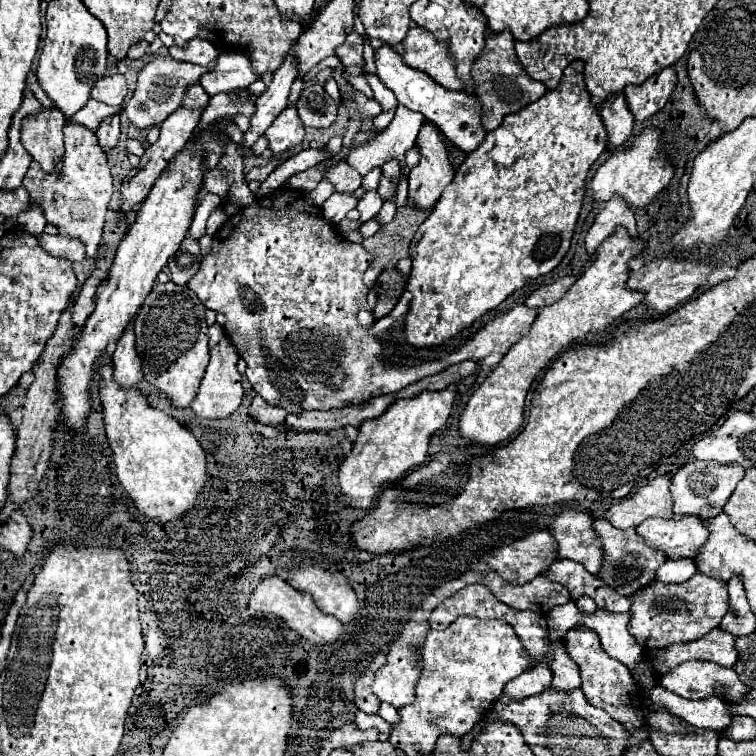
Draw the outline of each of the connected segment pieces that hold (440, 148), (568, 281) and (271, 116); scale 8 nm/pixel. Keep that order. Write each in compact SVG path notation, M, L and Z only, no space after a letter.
M422 125L416 143L420 145L420 163L408 177L408 201L424 211L432 209L444 189L454 179L454 167L448 159L448 147L434 125Z
M566 275L550 285L544 285L540 289L536 289L528 299L526 305L528 307L544 307L544 305L552 305L554 301L558 301L560 297L564 297L564 293L570 289L570 285L574 283L574 279L578 279L578 275Z
M292 51L280 65L280 69L274 73L274 79L270 87L256 99L256 109L250 117L250 129L244 131L242 143L238 143L238 153L244 155L256 141L258 137L264 135L266 127L276 119L276 115L286 107L286 99L290 93L290 85L296 79L296 59Z

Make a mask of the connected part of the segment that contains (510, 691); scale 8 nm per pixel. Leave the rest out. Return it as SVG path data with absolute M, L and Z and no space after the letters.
M544 655L542 661L538 661L532 669L528 669L520 677L512 679L504 687L504 695L512 697L512 699L522 699L522 697L530 697L530 695L536 695L536 693L542 693L544 689L548 689L552 683L552 669L548 667L548 663L550 663L550 655Z

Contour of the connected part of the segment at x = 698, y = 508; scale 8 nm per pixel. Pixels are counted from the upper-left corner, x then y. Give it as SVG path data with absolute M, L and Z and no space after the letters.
M690 459L678 473L672 477L672 499L674 499L674 513L676 515L700 515L700 517L716 517L722 513L728 497L732 495L736 483L744 477L744 469L740 465L720 465L716 461L700 461Z

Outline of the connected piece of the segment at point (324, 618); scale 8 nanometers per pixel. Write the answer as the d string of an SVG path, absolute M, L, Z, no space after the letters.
M266 577L264 581L260 581L260 585L254 589L250 601L248 601L248 609L252 615L256 613L270 613L270 615L276 615L280 617L290 629L294 629L300 637L316 643L316 645L330 645L334 643L338 637L344 635L344 625L332 617L332 615L324 615L314 599L304 593L304 591L298 591L294 589L288 581L280 579L280 577Z

